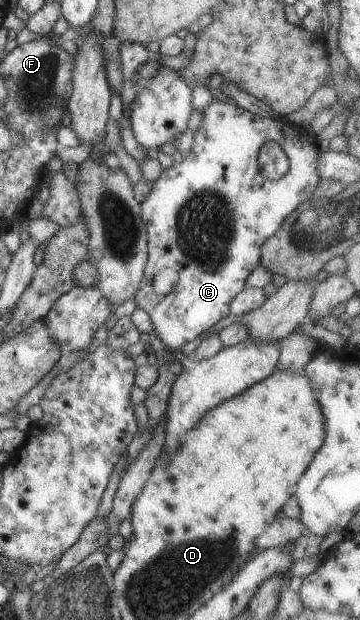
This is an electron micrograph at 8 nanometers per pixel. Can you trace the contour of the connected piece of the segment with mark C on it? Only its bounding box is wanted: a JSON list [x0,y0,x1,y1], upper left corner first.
[135,98,320,350]

